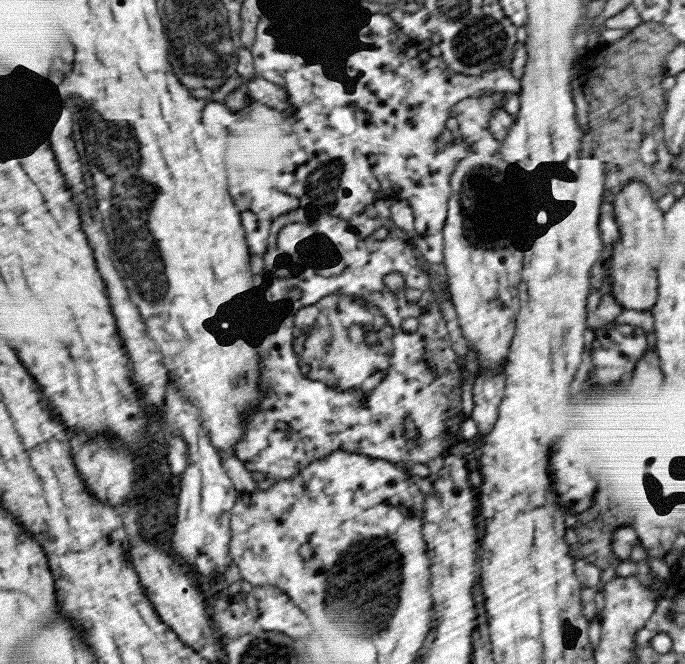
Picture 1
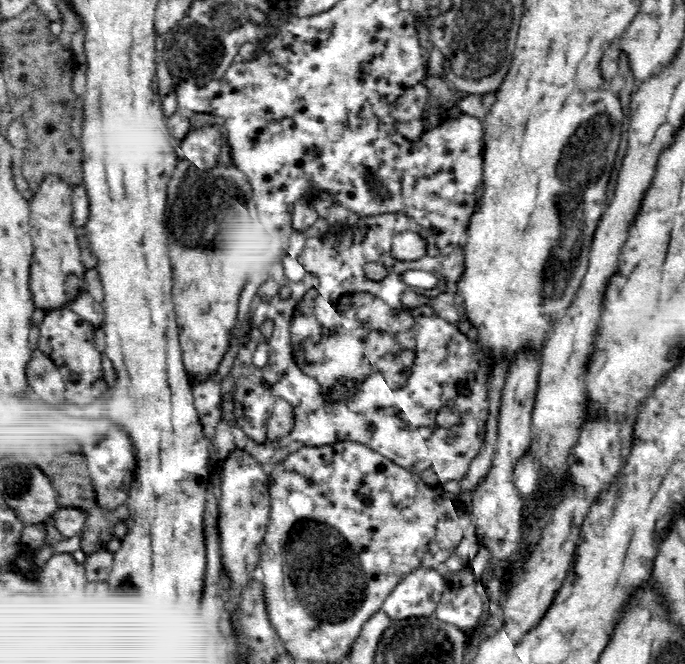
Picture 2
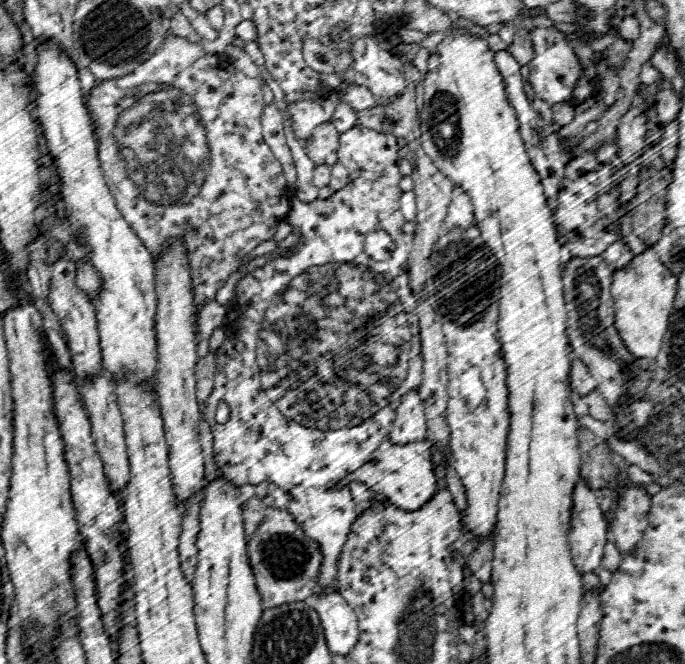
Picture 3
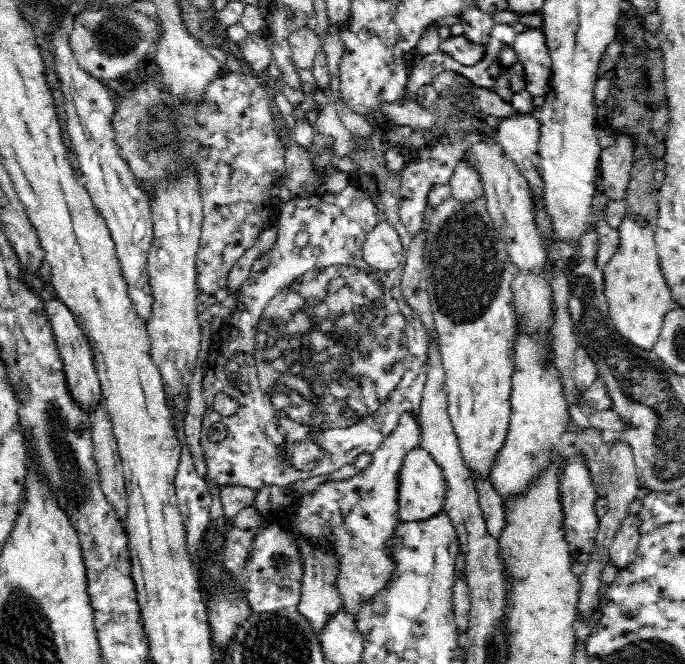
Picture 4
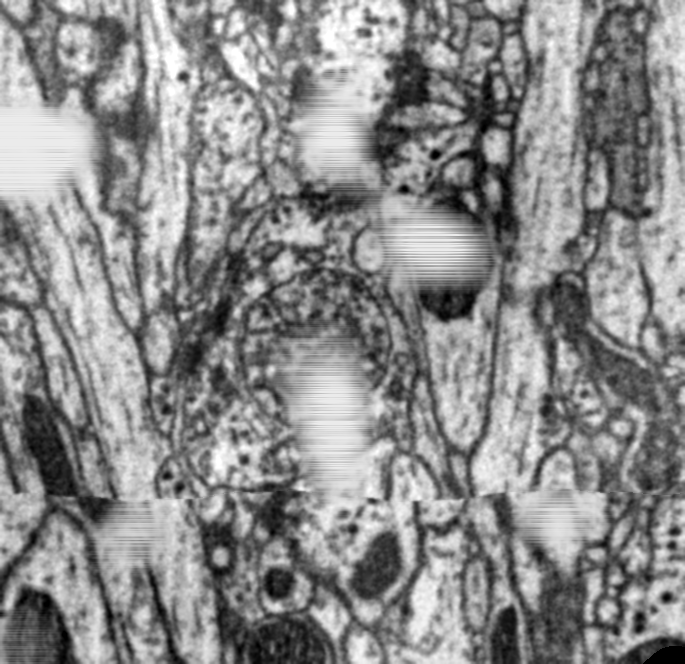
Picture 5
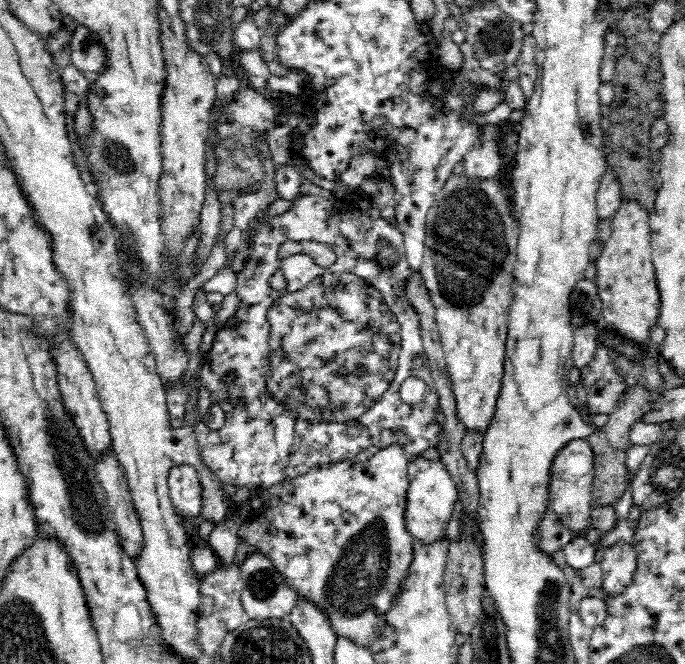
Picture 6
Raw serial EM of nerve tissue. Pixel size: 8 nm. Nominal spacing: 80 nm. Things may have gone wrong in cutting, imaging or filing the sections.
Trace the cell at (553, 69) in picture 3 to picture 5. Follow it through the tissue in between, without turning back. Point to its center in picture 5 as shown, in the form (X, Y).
(513, 53)

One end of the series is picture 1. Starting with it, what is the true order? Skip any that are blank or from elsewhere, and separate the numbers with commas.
1, 2, 6, 5, 4, 3

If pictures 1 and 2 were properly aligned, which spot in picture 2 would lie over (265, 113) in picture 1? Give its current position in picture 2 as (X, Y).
(412, 124)

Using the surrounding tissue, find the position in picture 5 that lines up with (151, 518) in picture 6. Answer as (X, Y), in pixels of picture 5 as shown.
(166, 517)

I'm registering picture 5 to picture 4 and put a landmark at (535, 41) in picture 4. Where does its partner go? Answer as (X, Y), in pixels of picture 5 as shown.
(520, 42)

